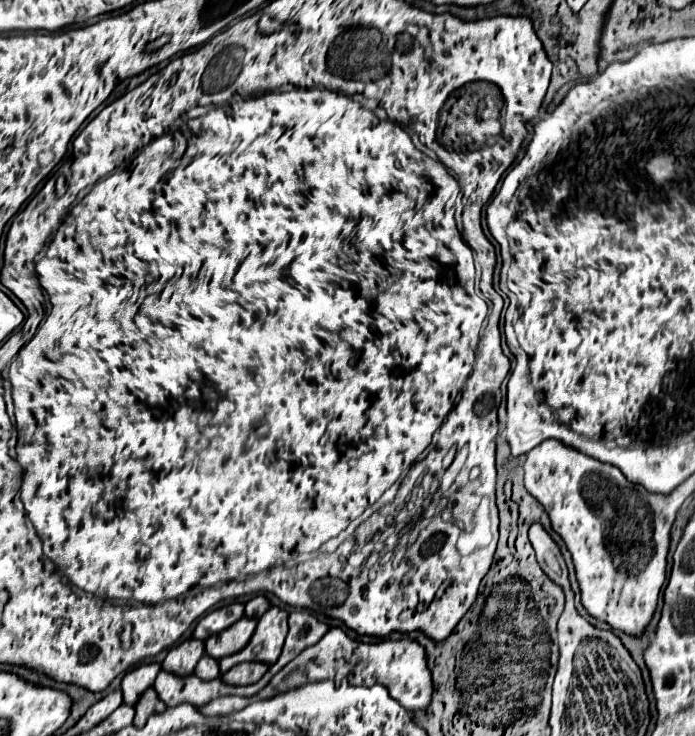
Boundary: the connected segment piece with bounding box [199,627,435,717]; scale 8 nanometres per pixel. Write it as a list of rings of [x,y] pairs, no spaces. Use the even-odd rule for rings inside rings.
[[[331,627],[325,637],[317,643],[311,645],[309,649],[305,649],[305,653],[299,653],[289,665],[285,665],[285,669],[281,669],[265,689],[259,691],[259,695],[255,697],[217,697],[211,703],[207,703],[205,707],[201,707],[199,711],[203,715],[229,715],[235,711],[241,711],[243,707],[247,707],[253,701],[259,699],[269,699],[273,695],[279,695],[283,691],[289,691],[293,687],[301,687],[307,683],[317,683],[317,681],[341,681],[347,679],[349,685],[363,685],[363,687],[373,687],[373,685],[383,685],[387,687],[389,695],[393,699],[397,699],[409,713],[417,713],[421,709],[427,709],[431,699],[433,699],[433,677],[427,665],[427,651],[425,647],[421,647],[415,639],[385,639],[381,643],[369,643],[363,645],[363,649],[359,653],[355,653],[359,649],[359,645],[347,637],[347,633],[341,627]]]

